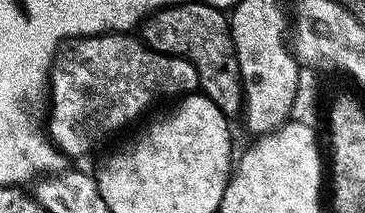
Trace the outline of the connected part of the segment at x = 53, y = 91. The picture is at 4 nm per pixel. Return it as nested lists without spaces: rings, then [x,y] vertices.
[[[127,32],[96,34],[93,38],[74,39],[60,49],[51,71],[49,103],[51,102],[51,126],[49,137],[68,159],[83,158],[91,154],[106,138],[131,126],[154,102],[170,94],[190,96],[200,89],[197,68],[183,58],[172,58],[151,50],[138,37]]]

